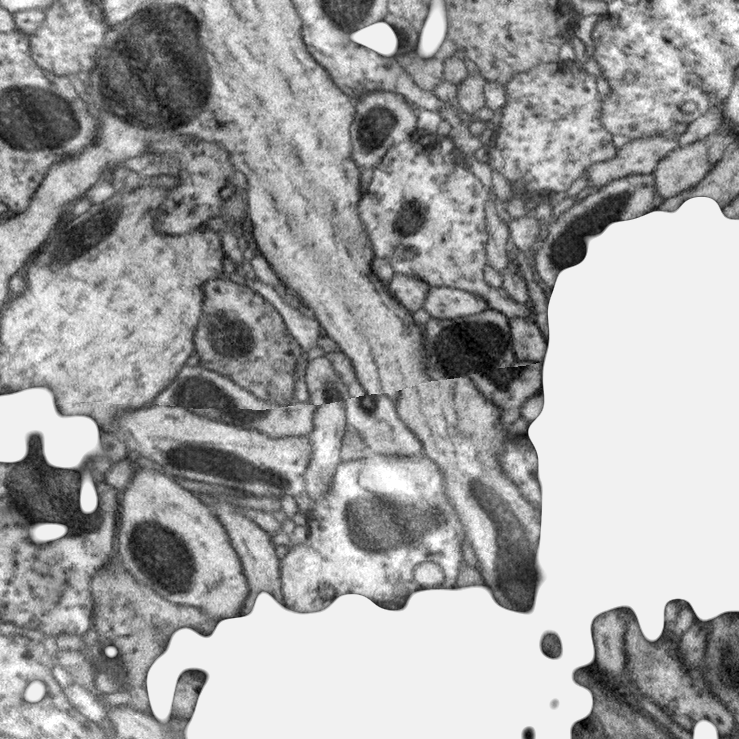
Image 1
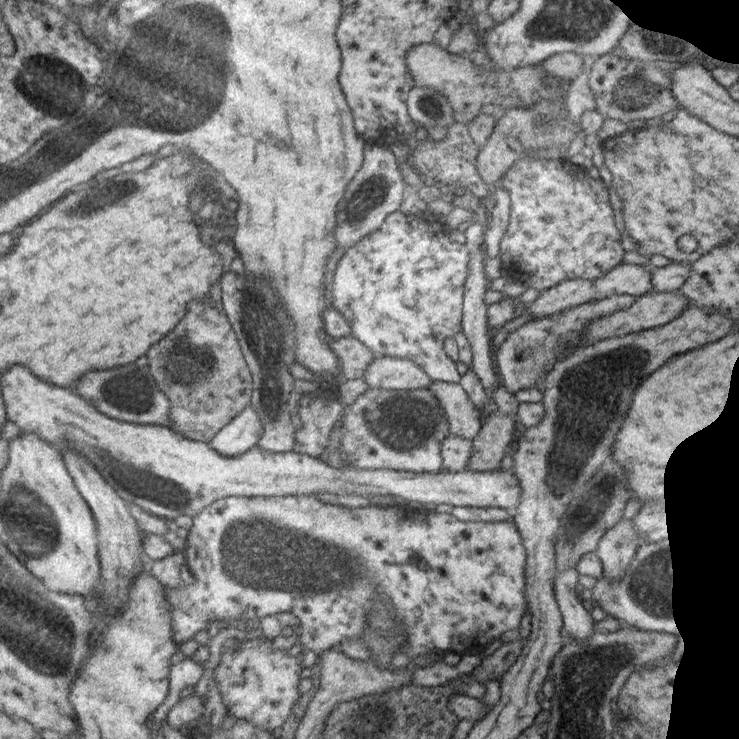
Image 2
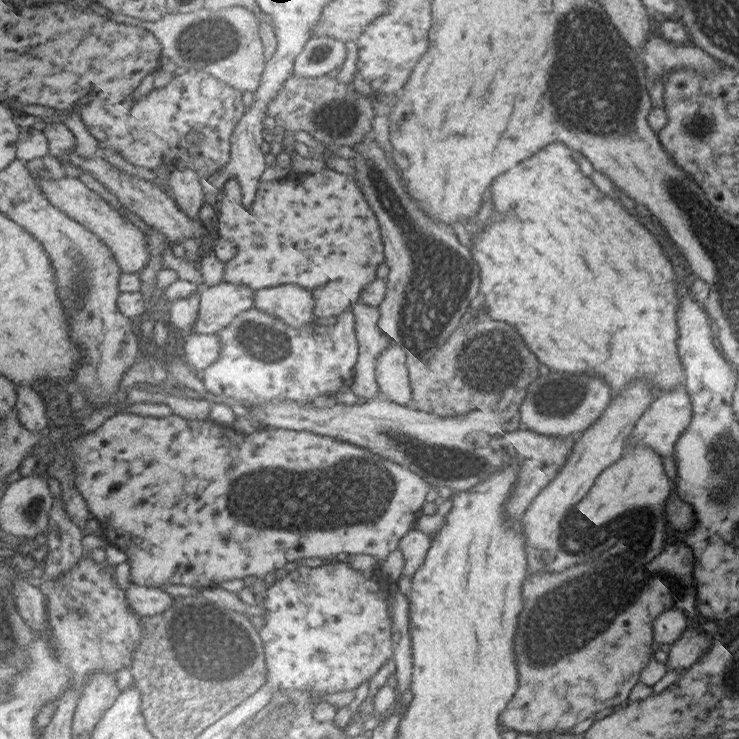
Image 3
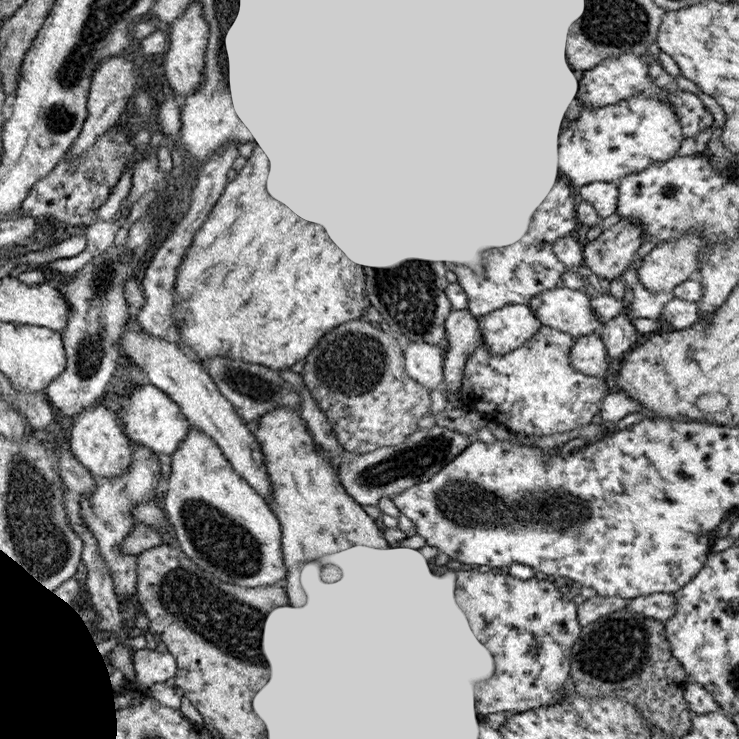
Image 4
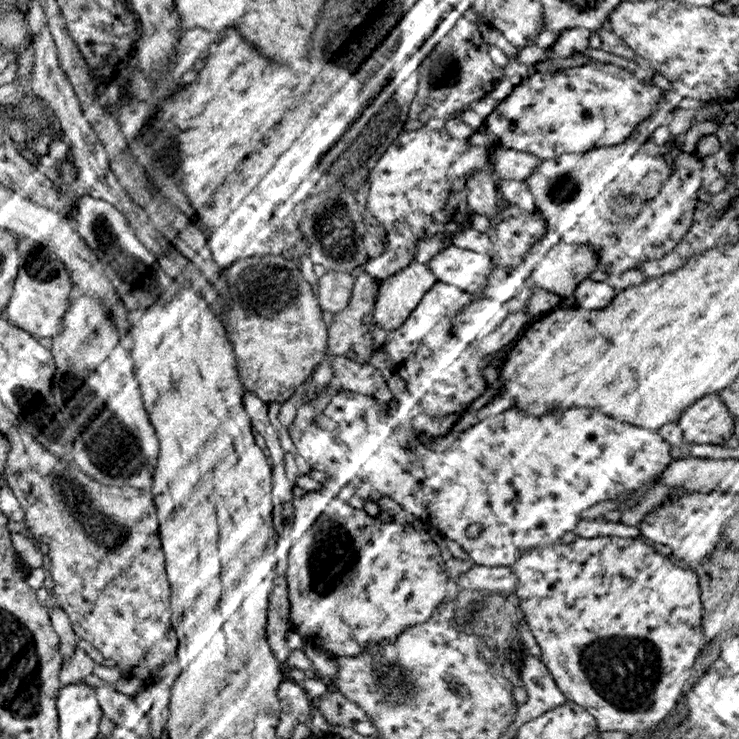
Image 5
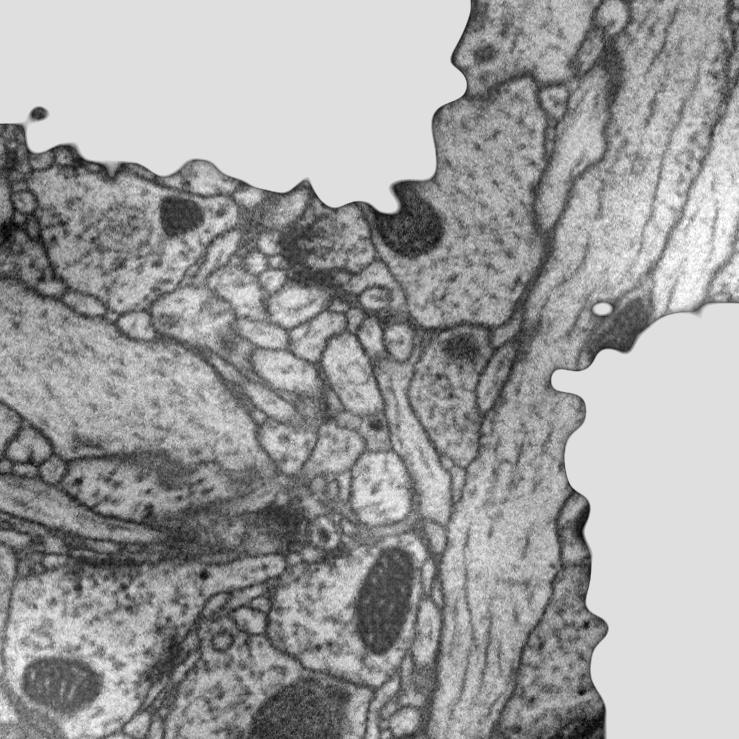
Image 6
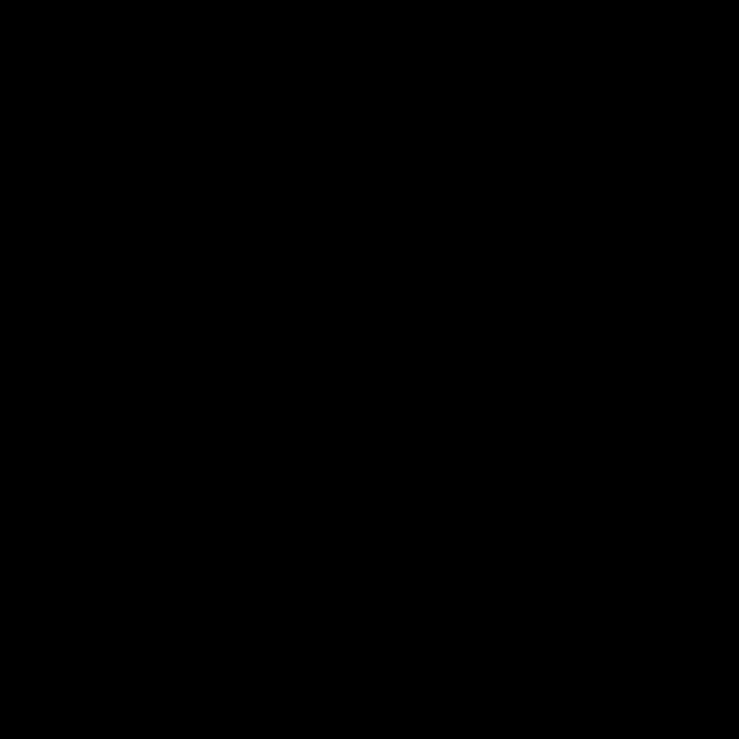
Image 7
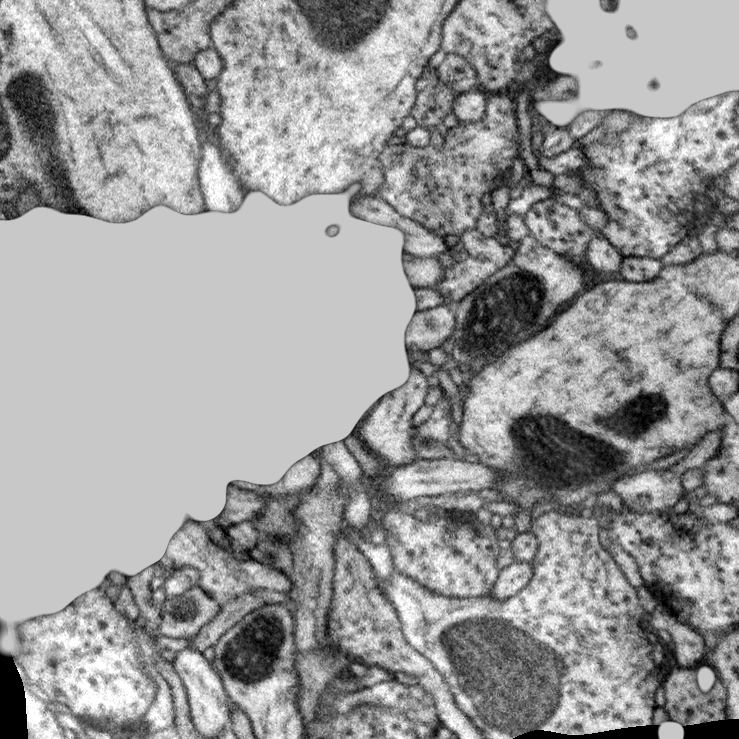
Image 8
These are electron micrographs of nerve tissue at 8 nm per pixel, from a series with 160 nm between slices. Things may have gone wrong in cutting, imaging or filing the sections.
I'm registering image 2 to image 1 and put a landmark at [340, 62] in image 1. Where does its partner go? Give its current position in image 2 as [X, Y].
[362, 109]

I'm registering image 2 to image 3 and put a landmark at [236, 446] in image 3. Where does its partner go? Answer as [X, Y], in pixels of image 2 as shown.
[390, 528]

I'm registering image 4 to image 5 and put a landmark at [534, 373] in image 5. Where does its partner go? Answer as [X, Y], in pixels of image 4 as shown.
[634, 402]

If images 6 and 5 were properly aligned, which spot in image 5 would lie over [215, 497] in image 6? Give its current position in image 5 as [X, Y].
[502, 461]

